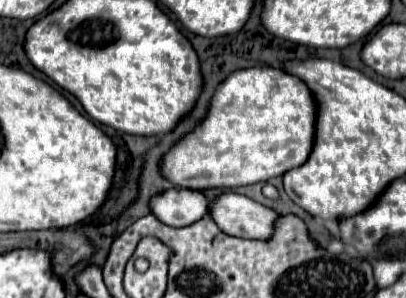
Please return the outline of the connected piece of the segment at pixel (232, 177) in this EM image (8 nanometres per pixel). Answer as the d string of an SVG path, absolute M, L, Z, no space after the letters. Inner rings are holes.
M247 68L247 70L237 70L233 74L229 74L229 78L219 84L217 94L211 102L211 110L209 116L205 118L205 122L201 126L197 126L189 136L185 136L177 146L171 148L171 152L167 152L165 160L163 160L163 174L177 186L181 188L193 188L193 190L205 190L205 188L239 188L239 186L249 186L249 184L257 184L257 182L267 182L269 178L277 178L283 176L285 170L293 170L295 166L301 166L303 162L307 162L307 154L311 154L311 146L315 142L315 98L311 98L311 90L307 90L303 86L303 80L295 78L293 74L287 74L285 70L279 68Z

